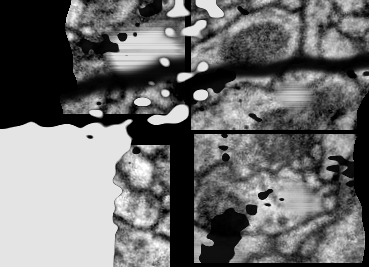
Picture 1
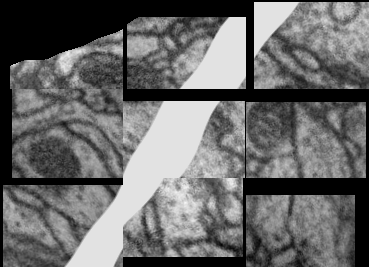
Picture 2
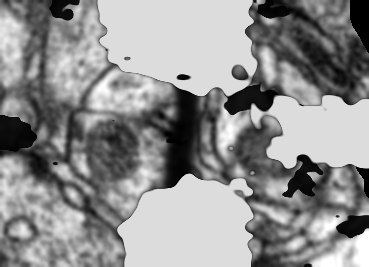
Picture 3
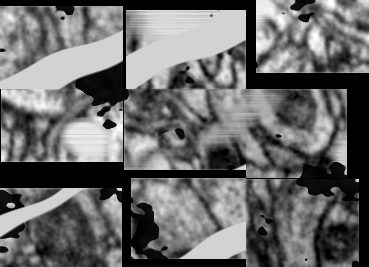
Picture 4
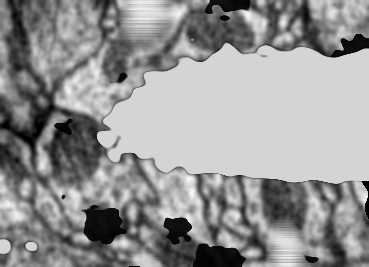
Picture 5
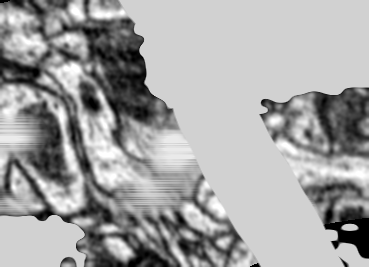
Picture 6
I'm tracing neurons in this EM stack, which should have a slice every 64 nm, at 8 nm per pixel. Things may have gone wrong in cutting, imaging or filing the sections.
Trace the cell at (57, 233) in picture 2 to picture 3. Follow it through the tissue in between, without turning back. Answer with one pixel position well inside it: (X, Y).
(268, 55)

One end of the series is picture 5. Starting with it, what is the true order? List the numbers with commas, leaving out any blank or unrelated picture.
5, 3, 2, 1, 4, 6

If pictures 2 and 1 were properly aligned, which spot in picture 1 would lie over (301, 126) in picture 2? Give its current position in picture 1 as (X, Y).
(200, 238)

